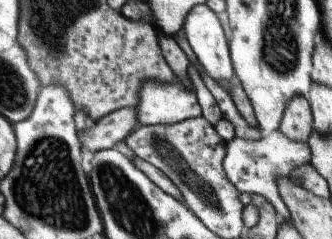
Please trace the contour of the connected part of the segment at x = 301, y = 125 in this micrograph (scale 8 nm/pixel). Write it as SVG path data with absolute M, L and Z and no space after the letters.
M299 94L291 96L285 103L278 130L295 141L306 141L311 128L311 110L308 101Z

